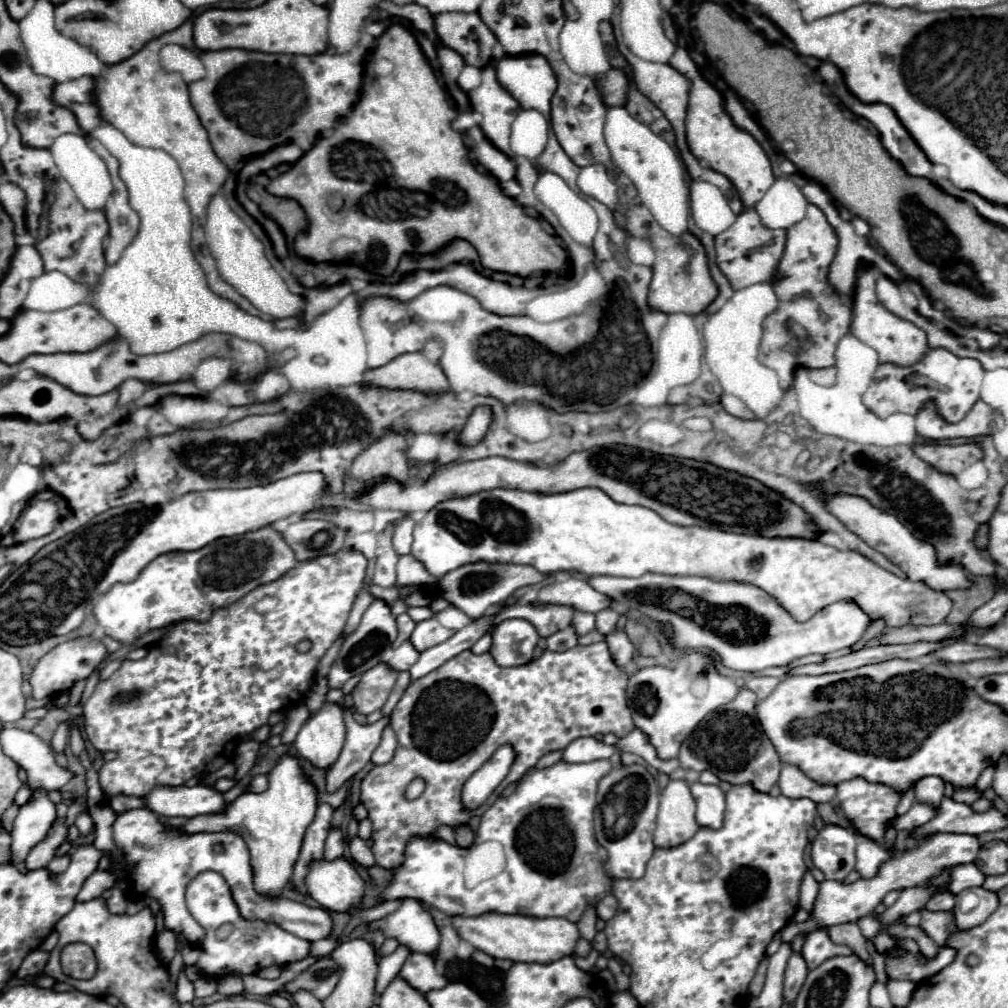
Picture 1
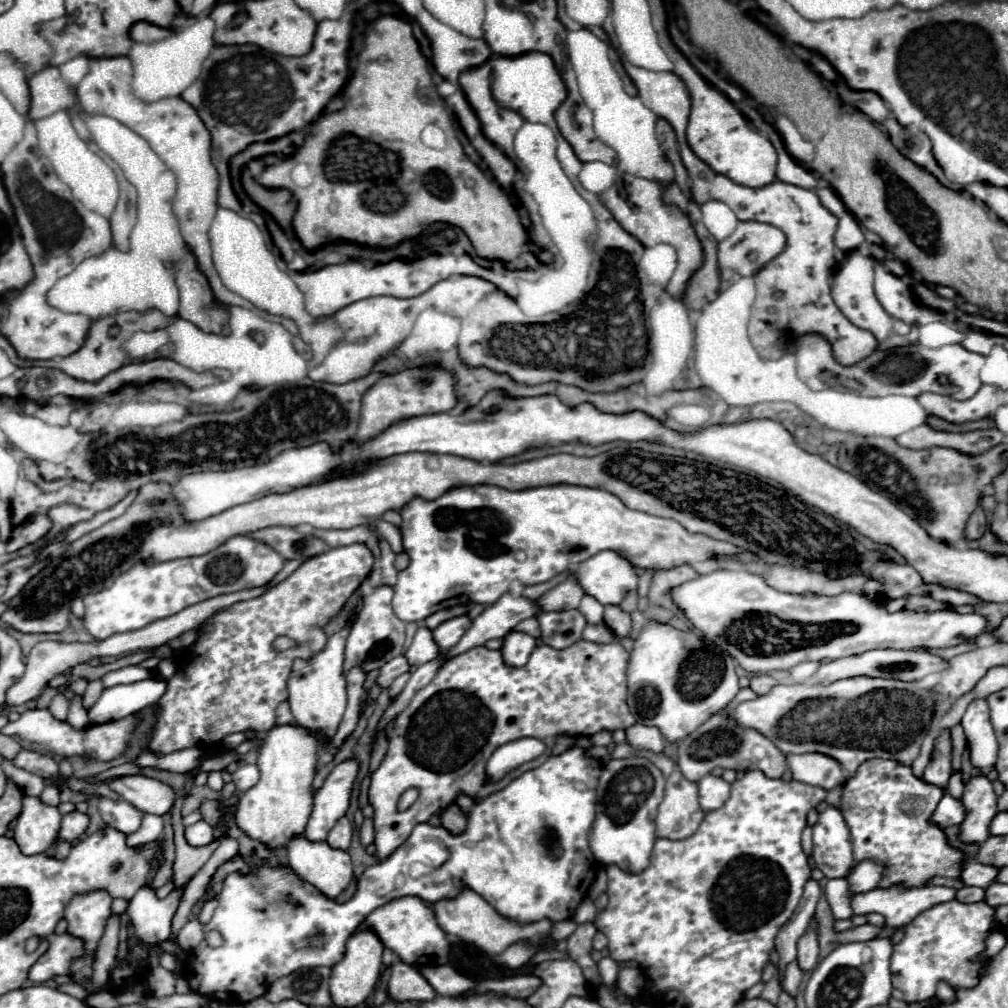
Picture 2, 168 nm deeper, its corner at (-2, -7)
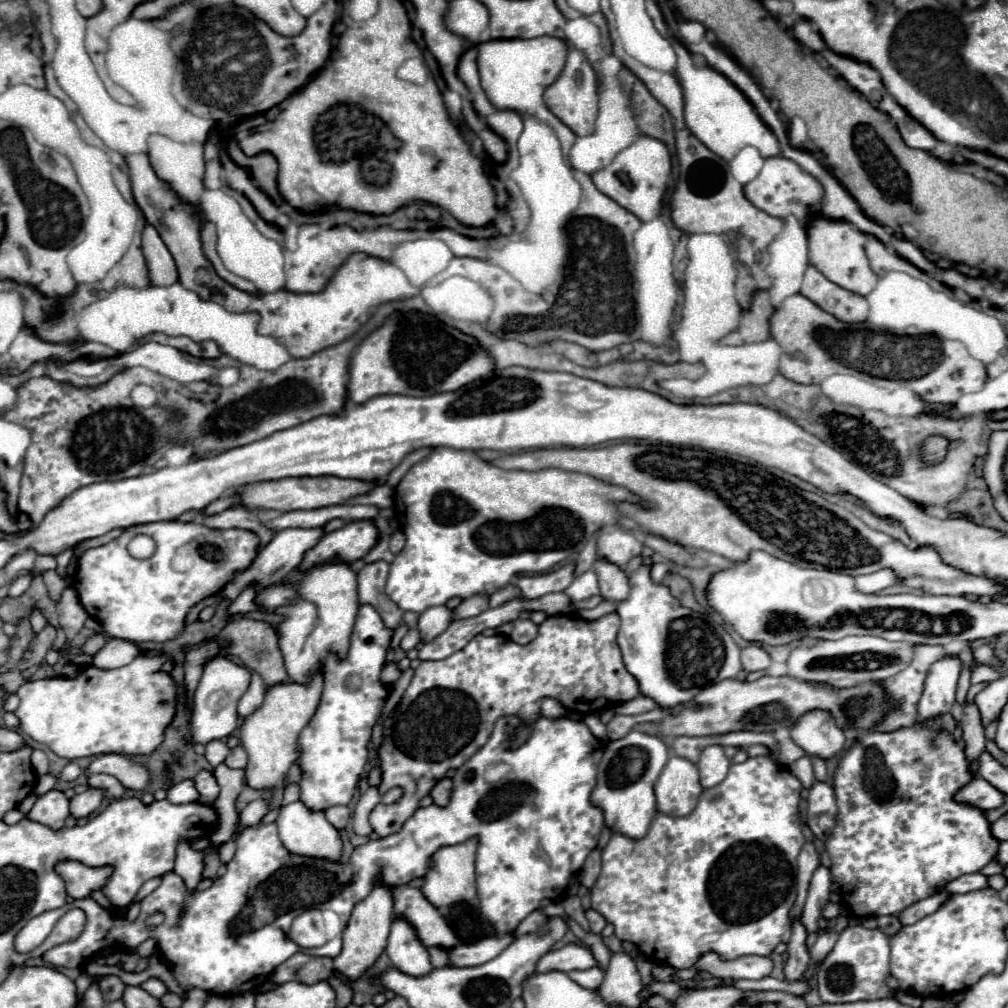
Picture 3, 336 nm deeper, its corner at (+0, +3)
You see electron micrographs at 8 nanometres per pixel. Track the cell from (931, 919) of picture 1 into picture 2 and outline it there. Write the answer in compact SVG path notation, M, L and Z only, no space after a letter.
M956 900L936 904L918 914L904 928L902 942L894 946L890 958L892 986L904 992L906 1002L924 1002L934 998L940 980L946 980L952 988L974 986L984 964L984 960L978 960L984 950L984 938L996 930L992 914L994 908L984 902L962 904Z

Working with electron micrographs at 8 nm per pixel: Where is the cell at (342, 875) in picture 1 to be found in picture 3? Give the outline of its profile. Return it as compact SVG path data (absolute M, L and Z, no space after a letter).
M296 800L296 802L280 808L276 826L278 826L278 836L280 836L282 844L290 852L298 852L300 856L326 856L328 860L340 860L340 854L342 854L340 832L326 820L324 810L314 812L314 810L306 808L300 800Z

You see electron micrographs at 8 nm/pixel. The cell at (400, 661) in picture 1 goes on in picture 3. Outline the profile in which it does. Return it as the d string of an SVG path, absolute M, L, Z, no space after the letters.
M434 606L434 608L428 608L426 612L420 614L420 620L418 620L418 630L420 630L420 636L422 640L434 640L434 636L442 634L454 620L454 614L448 606Z

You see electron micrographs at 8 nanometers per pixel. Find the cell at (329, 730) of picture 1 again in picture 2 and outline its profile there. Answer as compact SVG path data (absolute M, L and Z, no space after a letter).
M350 628L340 630L338 634L328 638L326 648L316 654L312 660L296 660L292 678L288 680L288 702L290 710L300 724L300 728L316 734L320 746L326 746L330 738L334 738L338 724L342 720L344 708L346 708L346 678L342 674L342 662L344 662L344 644L348 638Z

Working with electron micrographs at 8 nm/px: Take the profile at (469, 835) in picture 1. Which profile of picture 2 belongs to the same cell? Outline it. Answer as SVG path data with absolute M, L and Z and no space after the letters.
M456 804L448 806L448 810L444 810L440 818L442 818L442 826L450 834L462 834L466 830L466 816L462 814L462 810Z

